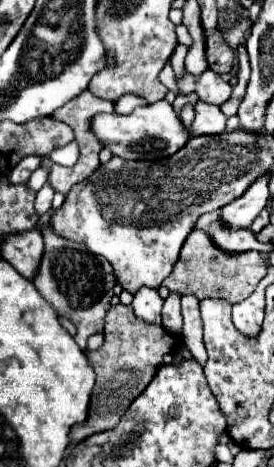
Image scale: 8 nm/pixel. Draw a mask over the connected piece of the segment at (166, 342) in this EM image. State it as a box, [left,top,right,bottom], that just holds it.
[69,303,179,449]

